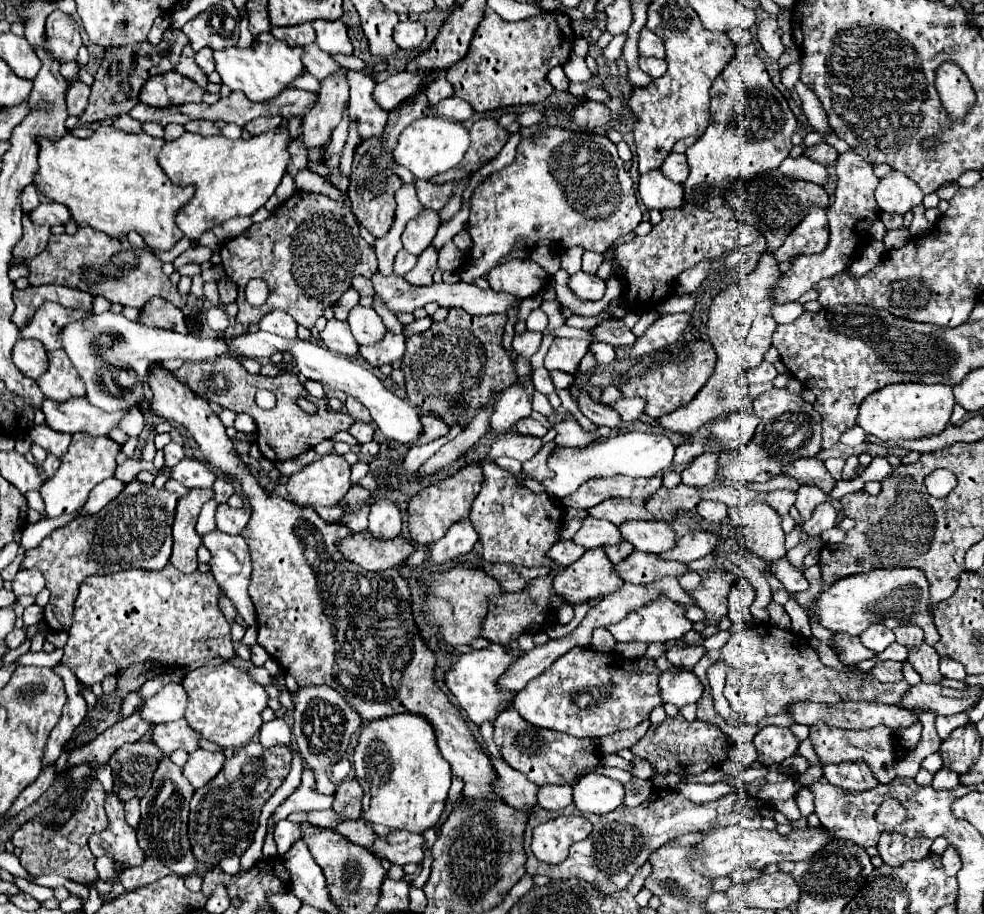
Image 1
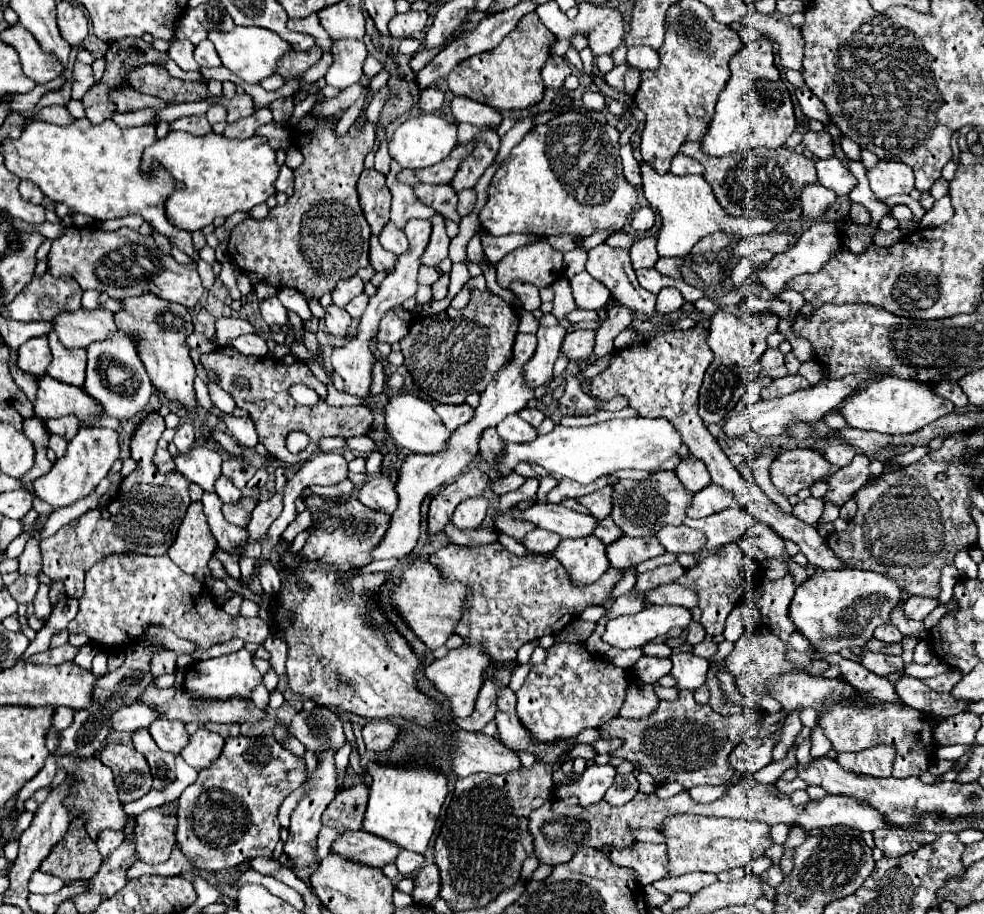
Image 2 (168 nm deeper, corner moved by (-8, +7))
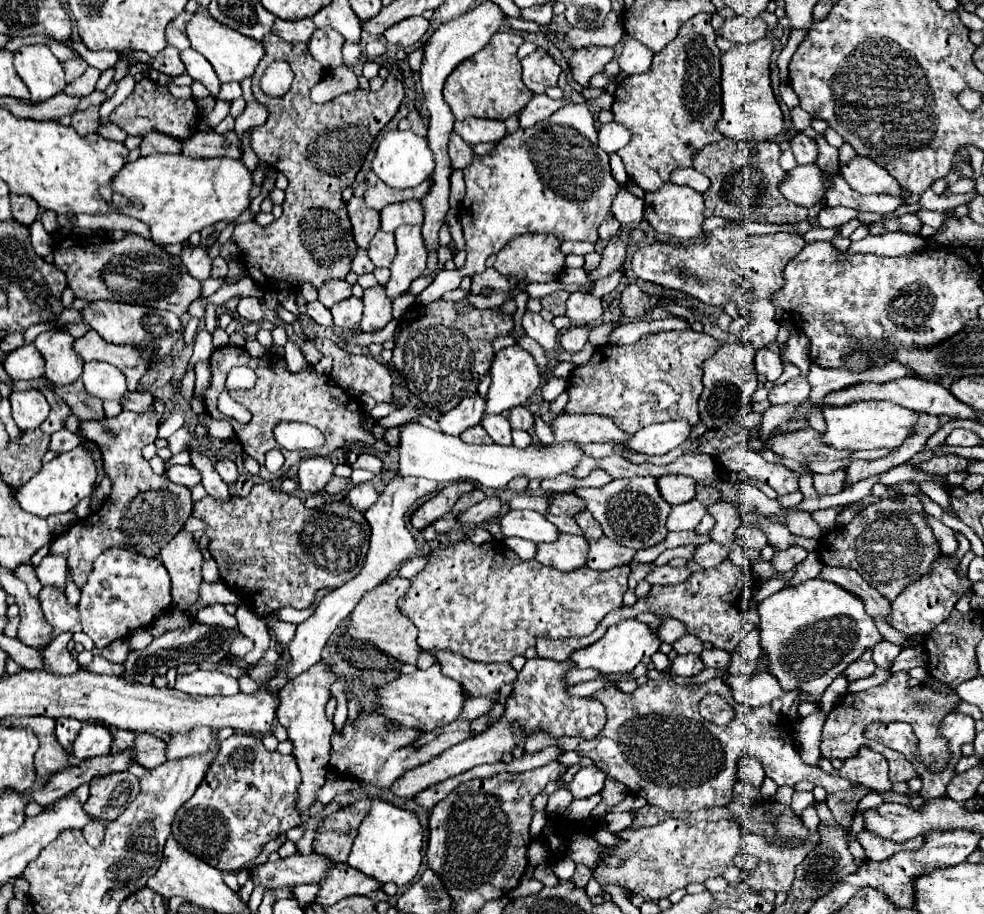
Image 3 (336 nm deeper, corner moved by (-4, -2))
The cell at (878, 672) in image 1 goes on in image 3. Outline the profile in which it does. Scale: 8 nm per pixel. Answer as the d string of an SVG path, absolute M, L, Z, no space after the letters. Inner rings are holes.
M871 648L865 652L865 656L861 656L861 660L855 660L853 664L849 664L847 668L845 668L845 678L849 680L849 682L853 682L853 680L859 680L859 678L867 678L867 676L873 676L873 672L877 670L877 666L873 664L873 660L871 660Z

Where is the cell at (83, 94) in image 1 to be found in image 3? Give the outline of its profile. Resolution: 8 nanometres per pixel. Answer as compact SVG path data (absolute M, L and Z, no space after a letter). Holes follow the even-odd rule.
M71 58L63 62L63 72L65 72L67 82L73 82L75 78L79 78L85 72L85 68L87 68L87 62L81 58Z

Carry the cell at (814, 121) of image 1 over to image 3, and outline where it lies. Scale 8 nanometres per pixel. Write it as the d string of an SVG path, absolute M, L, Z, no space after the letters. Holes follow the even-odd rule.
M733 16L723 22L721 36L735 44L749 44L759 38L765 38L767 24L761 18L745 20L745 16Z

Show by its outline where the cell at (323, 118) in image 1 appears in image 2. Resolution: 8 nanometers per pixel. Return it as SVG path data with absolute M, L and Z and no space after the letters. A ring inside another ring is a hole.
M339 39L333 41L333 65L325 75L325 83L343 91L363 77L363 63L367 59L367 47L363 39Z

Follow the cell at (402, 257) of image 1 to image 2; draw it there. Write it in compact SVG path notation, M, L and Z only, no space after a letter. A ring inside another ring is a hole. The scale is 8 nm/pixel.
M389 223L389 225L381 231L379 241L381 241L381 245L383 245L387 251L391 251L391 253L395 253L395 255L403 255L403 253L407 253L407 249L409 249L409 243L407 243L405 233L403 233L401 229L397 229L393 223Z

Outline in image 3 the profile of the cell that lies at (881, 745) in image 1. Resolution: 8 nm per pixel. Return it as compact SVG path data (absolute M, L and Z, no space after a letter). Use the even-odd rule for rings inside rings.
M895 672L885 684L877 686L877 688L869 688L857 694L847 694L839 706L835 706L825 724L823 724L823 734L821 734L821 754L823 758L839 758L839 760L847 760L853 754L857 754L861 748L871 748L879 754L883 754L889 762L889 780L891 782L905 782L911 776L915 778L915 770L909 766L909 760L899 754L899 752L891 752L891 748L879 744L879 742L871 742L869 738L865 738L863 730L869 722L907 722L915 728L917 738L919 738L919 748L917 748L917 758L921 760L921 764L925 764L925 768L929 772L941 772L947 762L951 760L951 748L949 742L939 736L939 722L945 714L949 714L949 708L953 708L953 704L959 704L961 698L957 694L939 694L935 692L931 686L927 684L919 684L915 688L907 686L907 674L905 672Z

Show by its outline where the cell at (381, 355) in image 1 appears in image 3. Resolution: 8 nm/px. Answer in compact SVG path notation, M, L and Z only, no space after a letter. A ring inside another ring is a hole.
M383 284L367 288L363 294L363 304L365 304L365 312L359 324L363 332L371 332L373 328L381 330L391 322L391 300L389 296L385 296Z

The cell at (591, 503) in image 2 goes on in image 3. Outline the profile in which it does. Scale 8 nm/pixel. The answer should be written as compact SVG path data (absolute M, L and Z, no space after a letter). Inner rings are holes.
M573 492L549 494L549 514L573 516L573 512L581 512L581 510L585 510L585 504Z

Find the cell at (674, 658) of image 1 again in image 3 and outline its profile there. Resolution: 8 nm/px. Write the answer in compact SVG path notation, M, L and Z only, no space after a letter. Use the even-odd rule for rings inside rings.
M719 648L703 650L701 658L703 658L705 668L727 668L731 662L731 654L725 650L719 650Z

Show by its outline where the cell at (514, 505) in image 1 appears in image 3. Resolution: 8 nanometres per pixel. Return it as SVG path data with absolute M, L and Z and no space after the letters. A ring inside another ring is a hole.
M477 424L477 426L469 428L469 430L465 430L459 438L465 440L467 444L491 444L491 442L493 442L493 440L489 438L489 434L483 430L481 424Z

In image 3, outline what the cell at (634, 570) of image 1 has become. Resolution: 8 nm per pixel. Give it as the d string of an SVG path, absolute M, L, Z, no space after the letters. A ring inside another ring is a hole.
M605 536L597 538L597 540L589 540L589 560L587 566L589 568L597 568L597 570L609 570L613 566L621 566L621 564L631 564L635 550L625 548Z

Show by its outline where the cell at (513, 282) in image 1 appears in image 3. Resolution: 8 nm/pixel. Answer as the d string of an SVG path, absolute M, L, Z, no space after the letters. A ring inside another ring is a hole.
M515 236L499 254L495 260L495 268L497 272L501 272L503 276L515 276L521 284L529 284L529 282L551 282L557 280L563 272L565 266L565 254L561 252L561 240L557 240L555 236Z

